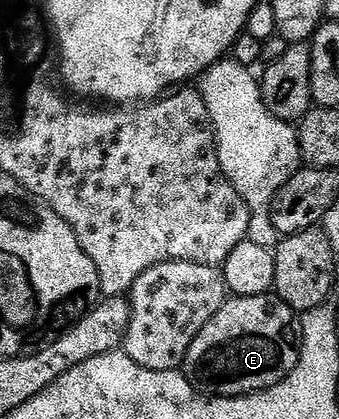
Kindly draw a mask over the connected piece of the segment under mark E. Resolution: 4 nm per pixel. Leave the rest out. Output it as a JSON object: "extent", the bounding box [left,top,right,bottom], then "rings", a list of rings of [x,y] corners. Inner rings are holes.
{"extent":[181,294,300,396],"rings":[[[274,294],[235,296],[193,338],[181,371],[205,396],[248,396],[284,380],[297,366],[300,347],[297,313],[284,300]]]}

